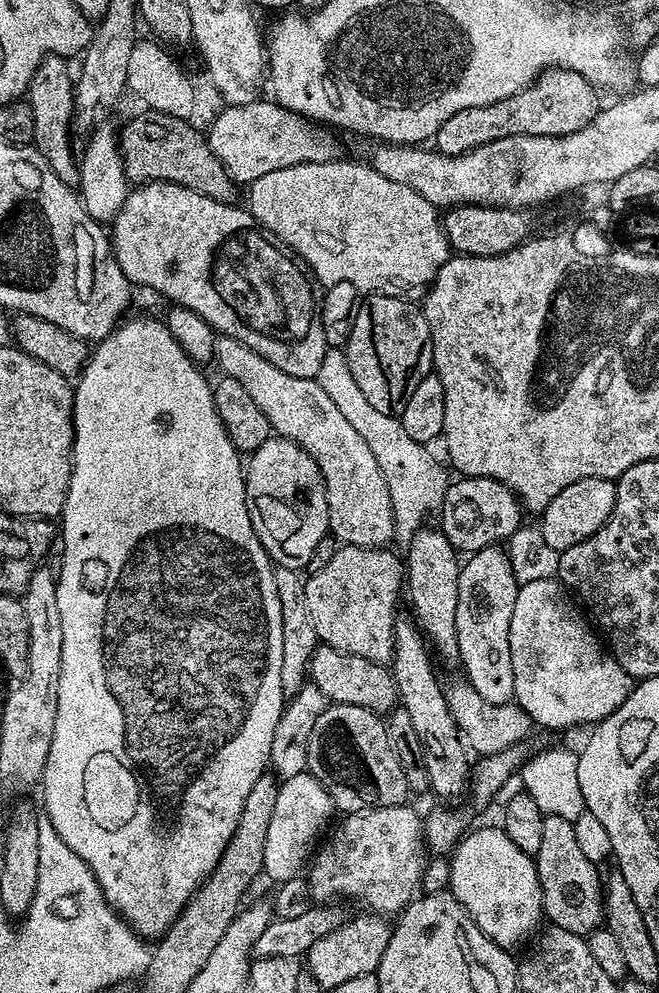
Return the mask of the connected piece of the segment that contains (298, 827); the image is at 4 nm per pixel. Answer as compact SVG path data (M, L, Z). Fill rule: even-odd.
M306 770L285 777L279 785L274 813L266 835L263 860L265 875L268 874L276 884L297 877L307 867L309 858L321 839L320 834L335 810L328 791Z

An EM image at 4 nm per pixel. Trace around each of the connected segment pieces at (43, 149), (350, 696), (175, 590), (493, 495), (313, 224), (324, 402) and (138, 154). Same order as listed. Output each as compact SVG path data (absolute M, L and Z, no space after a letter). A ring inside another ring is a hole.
M53 54L34 70L34 78L30 78L26 101L34 114L34 134L32 144L40 151L42 158L50 162L50 170L66 182L66 186L76 188L80 183L80 166L78 152L72 149L72 132L74 133L74 117L76 114L76 89L74 72L68 69L63 55Z
M327 646L317 647L308 667L310 683L332 704L362 706L377 714L387 714L397 707L396 683L391 671L370 658L358 658L354 654L339 652Z
M136 316L136 317L134 317L134 318L133 318L133 320L128 320L128 321L127 321L127 320L128 320L128 319L125 319L125 320L124 320L124 321L123 321L123 322L121 322L121 323L119 323L119 324L117 324L117 326L116 326L116 328L115 328L115 330L114 330L114 331L113 331L113 332L111 332L111 333L110 333L110 334L109 334L109 336L108 336L108 337L106 337L106 338L105 338L105 340L102 340L102 341L99 341L99 343L97 343L97 344L96 344L96 345L95 345L95 348L94 348L94 351L93 351L93 352L92 352L92 353L91 353L91 355L89 355L89 357L88 357L88 359L87 359L87 361L86 361L86 363L85 363L85 366L84 366L84 370L83 370L83 372L81 372L81 373L80 373L80 375L79 375L79 377L78 377L78 379L77 379L77 380L76 380L76 381L75 381L75 384L74 384L74 395L73 395L73 398L72 398L72 425L73 425L73 426L74 426L74 438L73 438L73 439L72 439L72 477L71 477L71 478L70 478L70 486L69 486L69 487L68 487L68 493L67 493L67 494L66 494L66 502L65 502L65 503L64 503L64 510L63 510L63 513L62 513L62 521L63 521L63 520L64 520L64 532L63 532L63 528L62 528L62 540L63 540L63 536L64 536L64 557L62 557L62 558L61 558L61 560L60 560L60 568L59 568L59 567L58 567L58 579L57 579L57 581L56 581L56 589L57 589L57 590L58 590L58 610L59 610L59 612L60 612L60 613L61 613L61 614L62 614L62 670L61 670L61 671L60 671L60 677L59 677L59 678L58 678L58 714L57 714L57 715L56 715L56 717L55 717L55 718L54 718L54 738L53 738L53 739L52 739L52 741L51 741L51 742L50 742L50 754L49 754L49 755L48 755L48 761L47 761L47 762L46 762L46 766L45 766L45 767L44 767L44 778L43 778L43 781L42 781L42 789L43 789L43 788L44 788L44 808L45 808L45 810L46 810L46 811L48 811L48 812L45 812L45 813L46 813L46 818L47 818L47 820L48 820L48 821L49 821L49 822L50 822L50 823L51 823L51 824L52 824L52 825L53 825L53 826L54 826L54 830L55 830L55 831L56 831L56 833L57 833L57 834L58 834L58 838L62 838L62 842L66 842L66 846L70 846L70 850L74 850L74 854L78 854L78 858L82 858L82 862L86 862L86 863L87 863L87 864L88 864L88 865L89 865L89 866L90 866L90 870L91 870L91 871L92 871L92 873L93 873L93 874L94 874L94 878L95 878L95 879L96 879L96 881L97 881L97 882L98 882L98 886L99 886L99 887L100 887L100 889L101 889L101 890L103 890L103 892L104 892L104 897L105 897L105 898L106 898L106 902L107 902L107 903L108 903L108 904L109 904L109 906L110 906L110 907L111 907L111 908L113 908L113 909L114 909L114 911L116 911L116 913L118 913L118 914L119 914L119 916L121 916L121 918L122 918L122 919L124 919L124 920L125 920L125 922L126 922L126 923L128 923L128 925L130 925L130 927L132 927L132 929L134 929L134 931L135 931L135 932L137 932L137 934L138 934L138 935L139 935L139 936L140 936L140 937L142 937L142 938L149 938L149 937L148 937L148 936L154 936L154 937L153 937L153 938L160 938L160 937L162 937L162 936L164 936L164 934L165 934L165 932L167 932L167 931L168 931L168 928L169 928L169 927L171 927L171 925L172 925L172 924L173 924L173 923L174 923L174 921L175 921L175 920L176 920L176 918L177 918L177 916L179 916L179 915L180 915L180 912L181 912L181 911L183 911L183 909L184 909L184 908L185 908L185 907L186 907L186 905L187 905L187 904L188 904L188 902L189 902L189 900L190 900L190 899L191 899L191 898L192 898L192 896L193 896L193 895L195 895L195 893L196 893L196 892L197 892L197 891L199 891L199 889L200 889L200 887L201 887L201 885L202 885L202 884L203 884L203 883L204 883L204 881L205 881L205 880L206 880L206 879L208 879L208 876L209 876L209 875L211 875L211 873L212 873L212 871L214 871L214 869L215 869L215 867L216 867L216 866L218 866L218 864L219 864L219 860L220 860L220 859L221 859L221 858L222 858L222 856L223 856L223 852L224 852L224 851L225 851L225 850L226 850L226 848L227 848L227 844L228 844L228 843L229 843L229 842L230 842L230 841L231 841L231 836L232 836L232 835L233 835L233 834L234 834L234 832L235 832L235 828L236 828L236 827L238 827L238 826L239 826L239 816L240 816L240 815L241 815L241 814L242 814L242 810L243 810L243 807L244 807L244 805L245 805L245 803L246 803L246 798L247 798L247 797L249 797L249 793L250 793L250 790L251 790L251 789L253 789L253 787L254 787L254 782L257 782L257 780L258 780L258 778L260 778L260 777L262 777L262 774L263 774L263 773L264 773L264 772L267 772L267 771L269 771L269 768L270 768L270 761L271 761L271 759L272 759L272 743L273 743L273 742L274 742L274 726L278 726L278 718L279 718L279 717L280 717L280 715L282 715L282 714L283 714L283 712L284 712L284 706L285 706L285 703L286 703L286 697L285 697L285 694L284 694L284 691L283 691L283 690L282 690L282 606L278 606L278 588L277 588L277 587L276 587L276 586L274 586L274 565L273 565L273 563L272 563L272 561L271 561L271 560L269 560L269 558L268 558L268 555L267 555L267 554L266 554L266 550L265 550L265 549L264 549L264 547L263 547L263 546L262 546L262 542L258 542L258 534L254 534L254 526L253 526L253 525L252 525L252 523L251 523L251 522L250 522L250 514L249 514L249 513L248 513L248 507L247 507L247 506L246 506L246 486L245 486L245 485L244 485L244 470L245 470L245 465L244 465L244 464L243 464L243 463L242 463L242 456L241 456L241 453L239 453L239 452L237 452L237 450L236 450L236 447L235 447L235 446L234 446L234 442L233 442L233 441L232 441L232 439L231 439L231 438L230 438L230 437L229 437L229 436L228 436L228 431L227 431L227 430L226 430L226 426L225 426L225 425L224 425L224 423L223 423L223 422L222 422L222 418L221 418L221 417L220 417L220 415L219 415L219 414L218 414L218 406L214 406L214 394L213 394L213 393L212 393L212 390L213 390L213 385L212 385L212 384L211 384L211 383L210 383L210 380L209 380L209 384L208 384L208 380L207 380L207 378L206 378L206 377L204 377L204 376L203 376L203 374L202 374L202 373L200 373L200 372L203 372L203 371L202 371L202 368L201 368L201 365L198 365L198 364L195 364L195 362L194 362L194 361L193 361L193 360L191 360L191 358L189 358L189 356L188 356L188 352L187 352L187 351L186 351L186 350L185 350L185 349L184 349L184 348L183 348L183 346L181 346L181 344L179 344L179 343L178 343L178 342L177 342L177 341L176 341L176 339L175 339L175 338L174 338L174 334L170 334L170 330L169 330L169 329L168 329L168 325L167 325L167 323L165 323L165 321L164 321L164 320L163 320L163 319L160 319L160 320L155 320L155 318L154 318L154 317L152 317L152 316Z
M466 476L456 478L444 489L444 501L438 509L438 527L460 554L471 554L507 541L522 527L522 505L512 489L494 478Z
M341 158L321 164L286 166L286 170L262 174L262 178L254 181L247 192L246 208L257 225L275 237L285 249L295 253L306 265L307 271L317 281L320 279L324 286L350 282L360 294L420 298L432 287L438 270L442 270L450 255L442 216L436 205L426 202L426 198L422 198L422 194L415 192L411 186L382 178L382 174L375 172L367 163L355 164L352 160Z
M217 335L216 337L216 351L214 353L214 364L215 367L220 367L219 370L223 375L234 378L234 382L240 383L246 390L246 394L250 394L250 398L254 398L254 402L258 406L258 410L262 410L262 414L266 414L266 418L270 422L273 433L282 438L286 438L290 442L294 442L298 446L302 446L302 450L306 450L306 454L310 454L310 458L314 458L314 462L318 462L318 470L322 470L322 478L324 479L324 485L326 486L326 506L328 507L328 531L331 536L337 540L341 545L349 544L350 546L358 546L359 548L382 548L393 543L396 531L394 530L394 510L392 509L392 503L390 502L390 490L386 490L386 478L382 478L382 470L378 470L378 462L374 459L374 453L371 452L370 446L366 446L366 441L363 440L358 434L358 430L354 430L354 426L350 426L350 421L346 419L338 410L338 406L334 406L334 402L327 396L326 390L322 390L322 386L316 379L307 380L306 378L294 378L294 374L286 374L286 370L278 370L278 366L274 366L270 362L266 362L266 358L262 358L262 354L254 354L254 350L250 350L250 346L246 346L242 342L238 342L238 338L230 338L229 336Z
M140 110L124 129L119 129L118 139L124 169L133 185L165 180L171 184L186 186L198 194L206 194L206 198L214 198L223 204L237 203L237 184L232 181L230 174L226 174L214 150L210 150L207 135L193 126L190 120L151 110Z

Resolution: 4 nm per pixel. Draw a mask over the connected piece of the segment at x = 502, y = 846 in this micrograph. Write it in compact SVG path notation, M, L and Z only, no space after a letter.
M488 826L471 832L453 851L449 892L500 949L515 951L537 933L541 927L540 920L544 918L535 859L519 850L501 827Z

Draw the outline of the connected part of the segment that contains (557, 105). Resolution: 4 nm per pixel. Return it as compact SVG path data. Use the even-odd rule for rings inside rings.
M545 68L529 88L524 88L518 94L502 98L490 106L458 110L454 118L446 118L446 122L442 122L434 137L435 151L442 152L446 156L457 156L486 142L494 142L507 136L569 136L571 132L582 130L582 126L589 124L599 114L602 101L596 95L598 95L596 85L591 84L582 74L569 68Z

